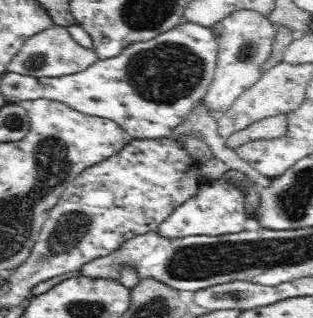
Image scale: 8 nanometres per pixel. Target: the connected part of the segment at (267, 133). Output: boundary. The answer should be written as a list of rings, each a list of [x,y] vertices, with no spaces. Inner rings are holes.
[[[275,115],[275,117],[265,117],[258,123],[253,123],[247,129],[239,131],[226,138],[227,146],[237,149],[246,142],[253,140],[271,140],[285,138],[289,130],[289,119],[287,115]]]

